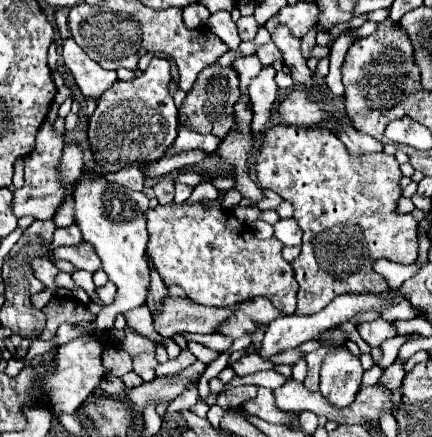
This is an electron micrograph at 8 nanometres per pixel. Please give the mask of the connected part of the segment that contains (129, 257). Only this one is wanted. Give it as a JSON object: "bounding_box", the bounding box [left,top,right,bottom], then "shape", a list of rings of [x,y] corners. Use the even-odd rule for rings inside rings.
{"bounding_box":[73,176,151,330],"shape":[[[81,176],[75,186],[73,200],[75,200],[75,222],[83,232],[83,240],[95,248],[95,252],[103,262],[105,274],[117,286],[115,302],[105,306],[93,320],[95,330],[109,330],[113,328],[113,320],[117,314],[143,306],[147,300],[151,268],[145,256],[149,240],[145,212],[149,210],[149,198],[143,192],[133,192],[121,188],[119,184],[109,184],[103,178],[89,180],[87,176]]]}

